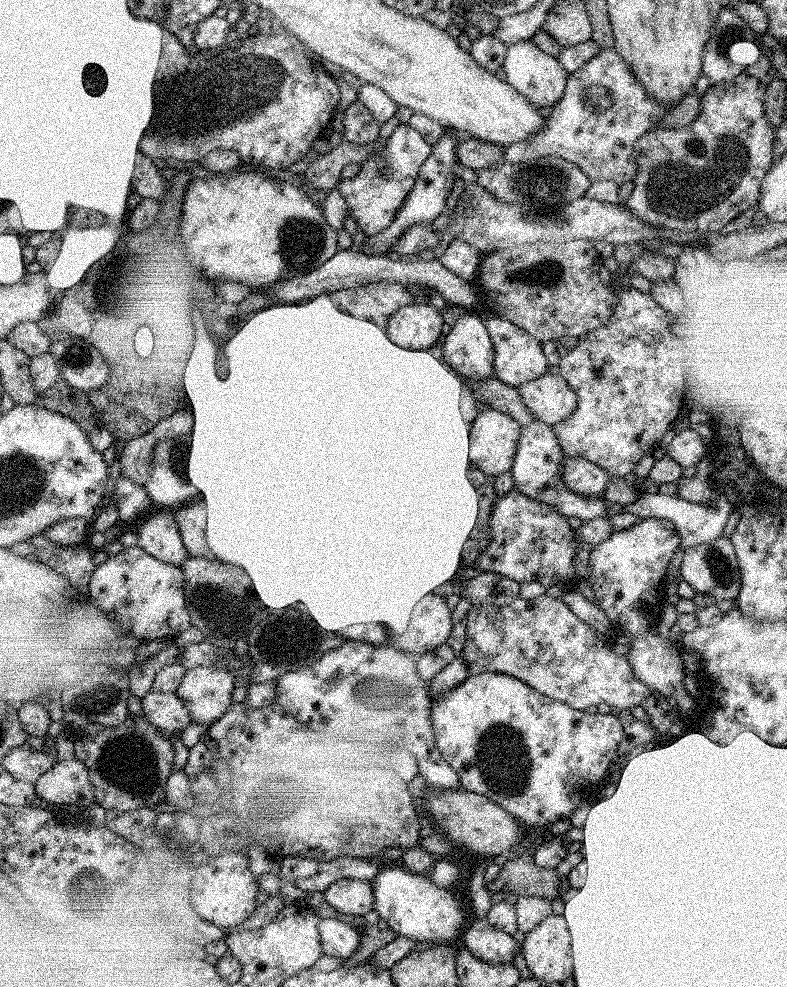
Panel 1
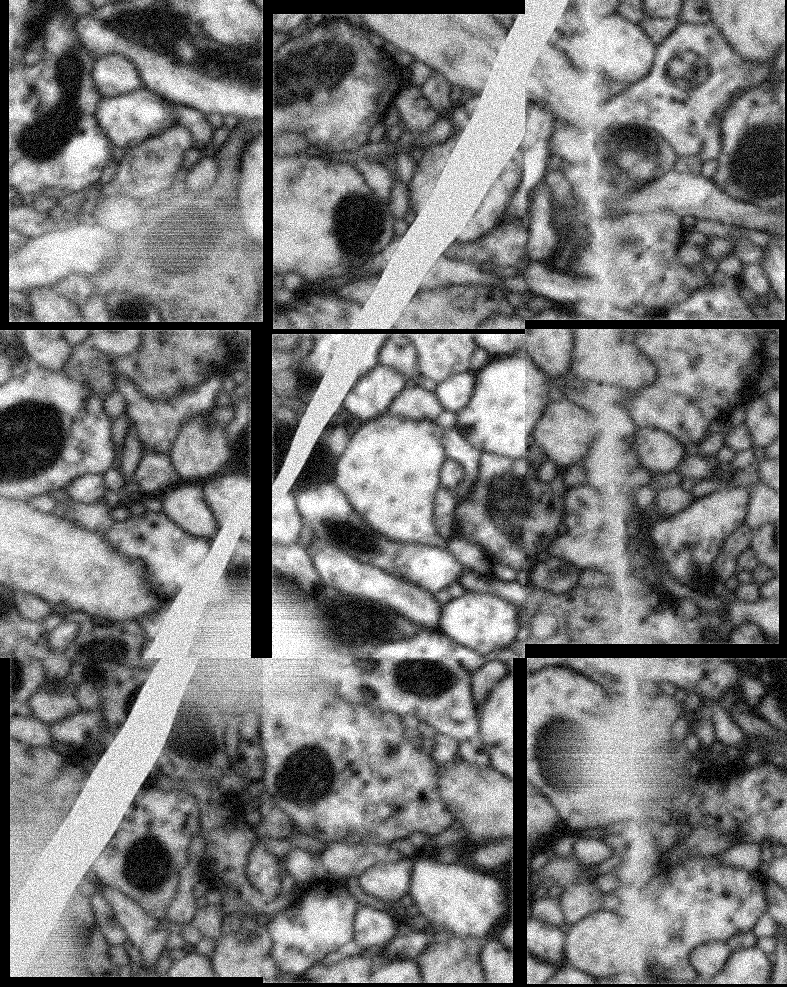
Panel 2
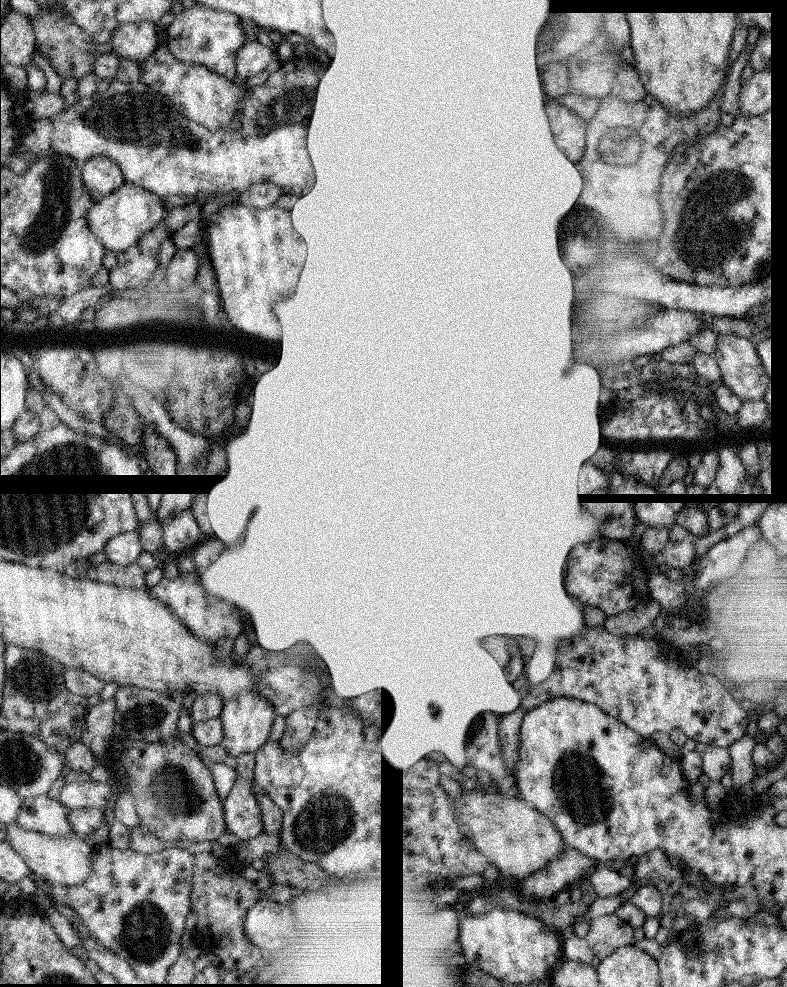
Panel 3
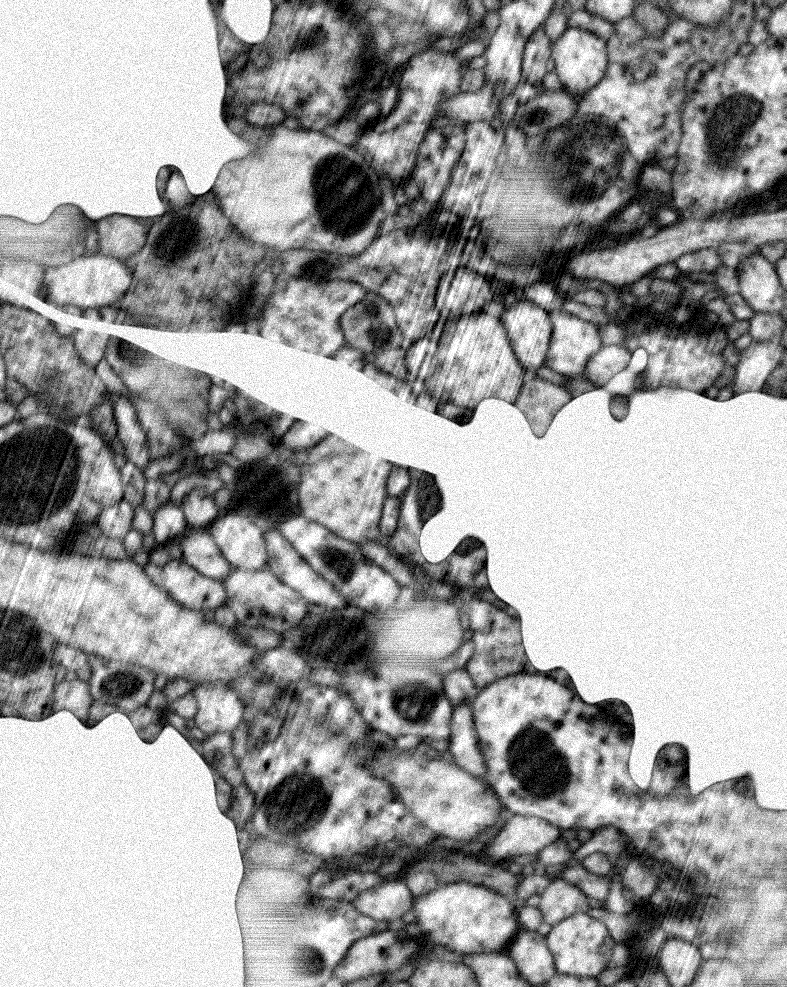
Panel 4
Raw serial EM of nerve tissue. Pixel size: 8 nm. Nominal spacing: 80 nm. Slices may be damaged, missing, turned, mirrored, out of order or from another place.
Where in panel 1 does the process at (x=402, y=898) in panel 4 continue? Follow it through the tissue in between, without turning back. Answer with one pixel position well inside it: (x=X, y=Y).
(x=356, y=898)

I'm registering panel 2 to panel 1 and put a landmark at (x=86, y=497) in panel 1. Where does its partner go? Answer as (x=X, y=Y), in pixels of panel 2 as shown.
(x=101, y=454)

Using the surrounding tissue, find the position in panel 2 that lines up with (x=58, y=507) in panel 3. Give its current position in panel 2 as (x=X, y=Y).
(x=32, y=443)

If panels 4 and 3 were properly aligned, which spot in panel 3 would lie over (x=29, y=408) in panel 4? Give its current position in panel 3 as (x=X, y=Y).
(x=50, y=424)

